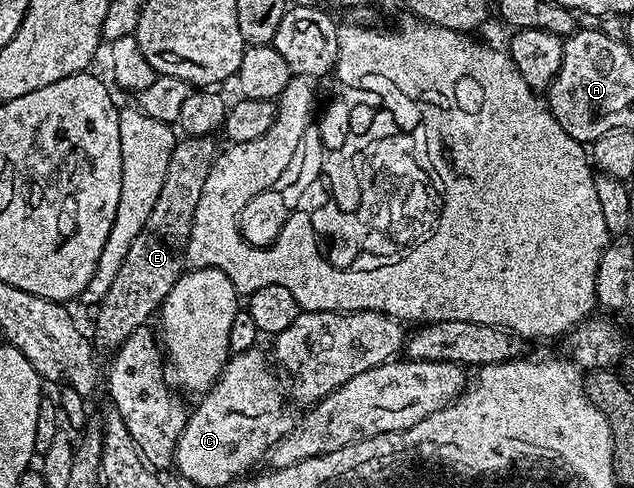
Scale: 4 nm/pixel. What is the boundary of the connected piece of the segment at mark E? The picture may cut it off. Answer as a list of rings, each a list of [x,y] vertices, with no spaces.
[[[193,135],[175,142],[156,205],[152,205],[148,221],[140,233],[136,233],[111,288],[97,304],[92,343],[99,352],[117,351],[136,329],[147,326],[151,322],[150,314],[161,308],[168,293],[183,275],[184,252],[186,242],[190,240],[192,221],[196,217],[196,205],[200,205],[204,181],[208,181],[208,173],[218,156],[215,141],[213,136]]]

